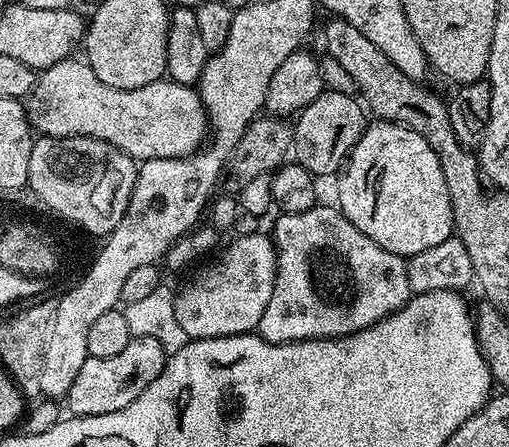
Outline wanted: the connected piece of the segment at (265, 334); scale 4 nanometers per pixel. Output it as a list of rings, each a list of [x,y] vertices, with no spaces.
[[[317,204],[306,212],[280,214],[277,217],[276,279],[274,292],[270,292],[270,304],[262,312],[258,327],[260,337],[268,342],[305,342],[311,338],[341,338],[359,330],[370,328],[394,312],[398,312],[413,297],[410,280],[407,279],[407,261],[394,252],[386,252],[370,236],[354,228],[345,214],[335,205]]]

